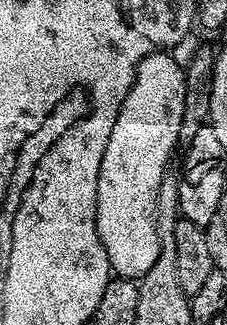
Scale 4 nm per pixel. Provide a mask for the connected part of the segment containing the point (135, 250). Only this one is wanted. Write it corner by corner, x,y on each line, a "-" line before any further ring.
157,51
141,60
137,66
135,81
119,109
119,117
115,117
115,129
111,129
111,137
99,165
97,186
97,228
103,249
107,251
109,270
114,276
140,281
159,257
160,242
155,225
156,194
170,166
168,163
173,155
173,147
178,146
184,96
184,66
177,64
169,53

